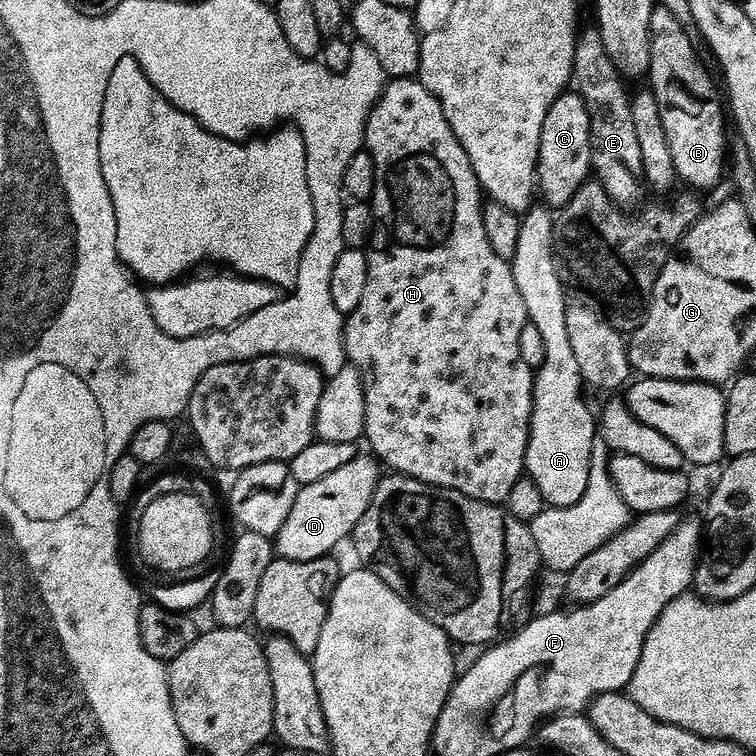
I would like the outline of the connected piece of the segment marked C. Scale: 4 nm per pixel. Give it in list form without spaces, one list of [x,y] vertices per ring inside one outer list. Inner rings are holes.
[[[566,90],[546,110],[546,122],[542,122],[542,138],[538,150],[538,162],[536,163],[536,183],[538,192],[544,195],[543,203],[549,209],[559,210],[563,204],[570,202],[574,196],[574,190],[582,186],[589,179],[592,172],[592,159],[590,158],[590,114],[586,114],[586,102],[574,90]]]

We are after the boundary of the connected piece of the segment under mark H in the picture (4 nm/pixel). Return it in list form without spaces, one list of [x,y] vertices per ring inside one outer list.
[[[393,77],[385,83],[384,89],[380,93],[376,104],[373,106],[371,114],[368,116],[366,126],[364,127],[364,148],[370,154],[370,158],[374,158],[374,194],[370,201],[374,223],[372,226],[372,234],[369,236],[366,245],[366,251],[368,253],[366,286],[364,287],[362,298],[359,300],[358,306],[354,306],[354,310],[347,313],[344,322],[344,355],[347,363],[353,364],[358,369],[366,370],[363,373],[364,397],[366,398],[366,422],[364,423],[363,439],[365,441],[368,440],[369,446],[373,448],[369,449],[374,453],[377,461],[384,466],[389,464],[389,466],[392,467],[389,469],[391,469],[393,473],[401,476],[409,476],[410,478],[421,480],[427,484],[433,484],[434,486],[458,490],[470,498],[478,498],[482,502],[503,505],[505,501],[507,501],[514,482],[518,482],[521,476],[525,475],[524,455],[526,454],[526,442],[528,441],[528,423],[530,422],[530,414],[532,413],[532,378],[534,370],[530,366],[526,366],[526,362],[522,362],[522,353],[518,351],[518,334],[522,334],[522,326],[528,323],[528,315],[526,314],[526,306],[522,306],[522,294],[518,294],[518,286],[514,282],[511,263],[502,258],[498,258],[498,254],[494,254],[494,250],[490,247],[490,242],[486,242],[486,230],[482,230],[482,189],[480,183],[474,174],[474,170],[470,166],[470,158],[466,158],[466,150],[462,150],[462,146],[458,142],[454,130],[450,130],[450,122],[446,122],[446,114],[442,112],[439,97],[426,90],[424,84],[421,83],[419,79],[413,77]]]

